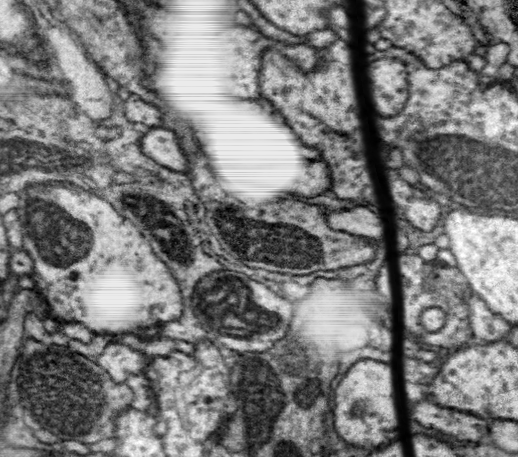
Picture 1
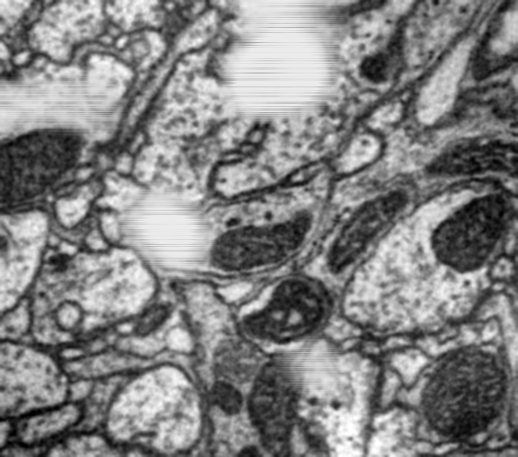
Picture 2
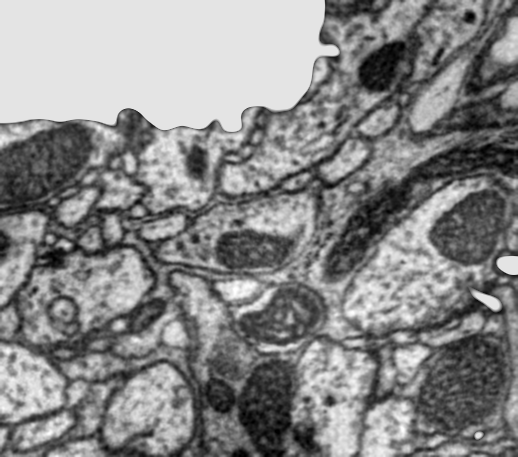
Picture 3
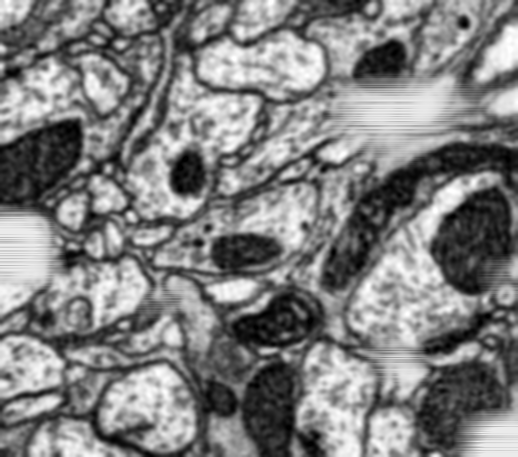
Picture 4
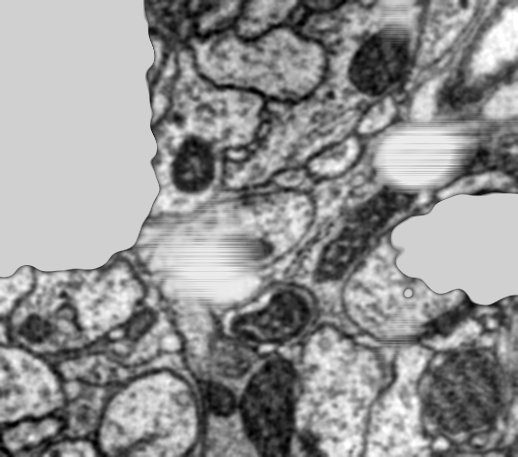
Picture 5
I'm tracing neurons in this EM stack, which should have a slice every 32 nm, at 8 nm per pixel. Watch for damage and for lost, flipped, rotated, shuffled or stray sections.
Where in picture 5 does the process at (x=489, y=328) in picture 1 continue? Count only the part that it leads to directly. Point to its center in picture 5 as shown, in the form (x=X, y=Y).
(x=0, y=335)

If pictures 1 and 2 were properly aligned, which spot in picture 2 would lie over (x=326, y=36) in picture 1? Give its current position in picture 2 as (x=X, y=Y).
(x=218, y=41)

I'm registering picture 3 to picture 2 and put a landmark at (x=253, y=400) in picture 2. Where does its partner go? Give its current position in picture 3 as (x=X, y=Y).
(x=247, y=398)

